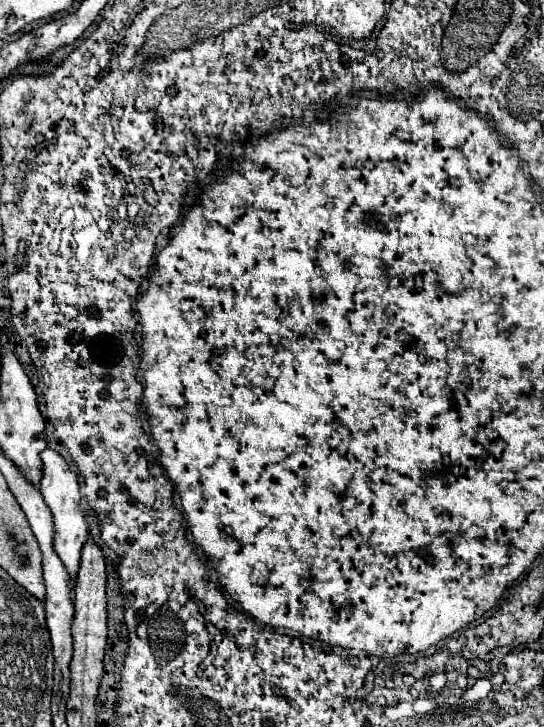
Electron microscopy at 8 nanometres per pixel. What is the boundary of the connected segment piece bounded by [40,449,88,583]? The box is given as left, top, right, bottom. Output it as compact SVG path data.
M54 449L42 451L42 463L44 463L44 477L40 483L40 493L54 517L54 551L60 557L60 561L64 563L68 575L70 575L70 583L74 583L76 575L78 575L78 567L80 567L80 551L88 539L86 519L78 511L78 503L80 503L78 477L70 471L68 463Z

